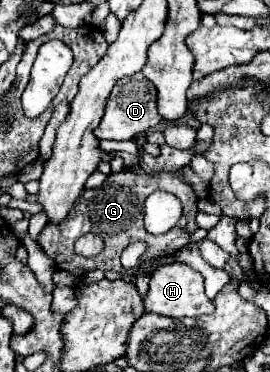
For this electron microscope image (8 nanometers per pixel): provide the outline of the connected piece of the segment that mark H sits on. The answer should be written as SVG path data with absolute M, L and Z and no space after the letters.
M172 262L156 268L150 278L150 288L144 296L146 312L156 312L168 318L200 318L204 314L212 314L212 302L204 294L204 278L192 270L188 264Z

